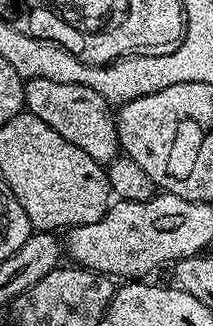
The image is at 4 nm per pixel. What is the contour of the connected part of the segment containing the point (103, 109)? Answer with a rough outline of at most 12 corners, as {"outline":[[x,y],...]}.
{"outline":[[26,79],[24,107],[69,144],[120,157],[113,106],[85,84]]}

